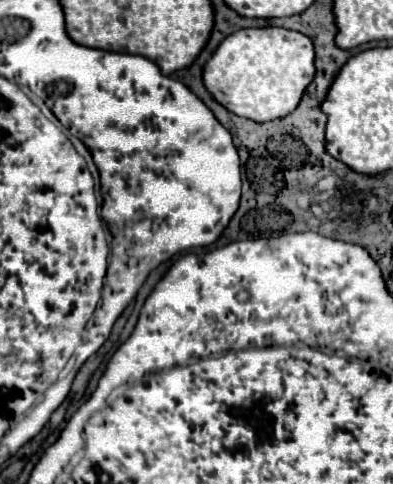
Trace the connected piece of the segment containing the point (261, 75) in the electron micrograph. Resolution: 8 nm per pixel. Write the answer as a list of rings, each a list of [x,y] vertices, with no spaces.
[[[243,28],[227,36],[203,68],[205,88],[213,98],[237,116],[253,122],[283,118],[299,104],[315,76],[311,40],[285,28]]]

